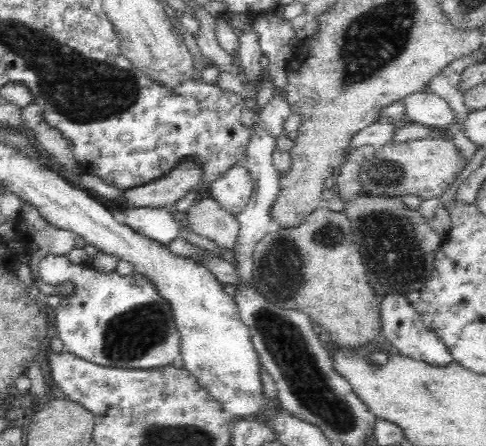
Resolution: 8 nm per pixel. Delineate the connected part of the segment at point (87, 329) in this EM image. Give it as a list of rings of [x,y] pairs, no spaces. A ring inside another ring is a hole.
[[[48,255],[39,262],[39,278],[51,286],[66,282],[74,286],[70,296],[59,296],[59,305],[55,308],[57,336],[67,352],[100,366],[135,369],[163,367],[181,356],[180,337],[171,306],[155,291],[151,282],[134,271],[128,275],[120,275],[116,270],[104,273],[96,268],[73,264],[67,255]]]

